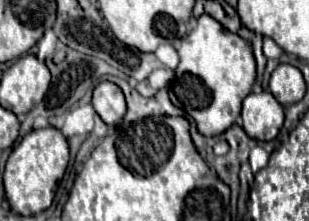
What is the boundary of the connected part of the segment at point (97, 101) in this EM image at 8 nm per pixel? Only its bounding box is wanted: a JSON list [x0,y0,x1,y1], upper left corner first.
[92,82,126,126]

